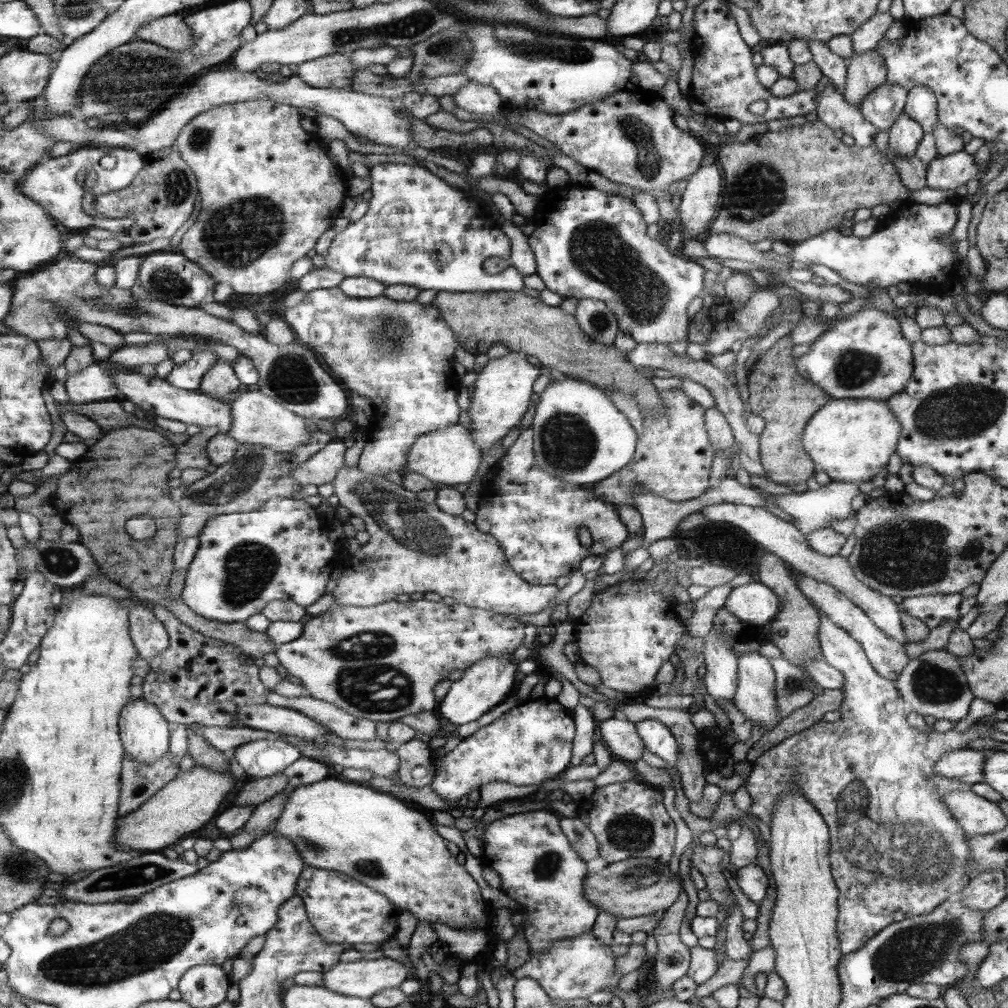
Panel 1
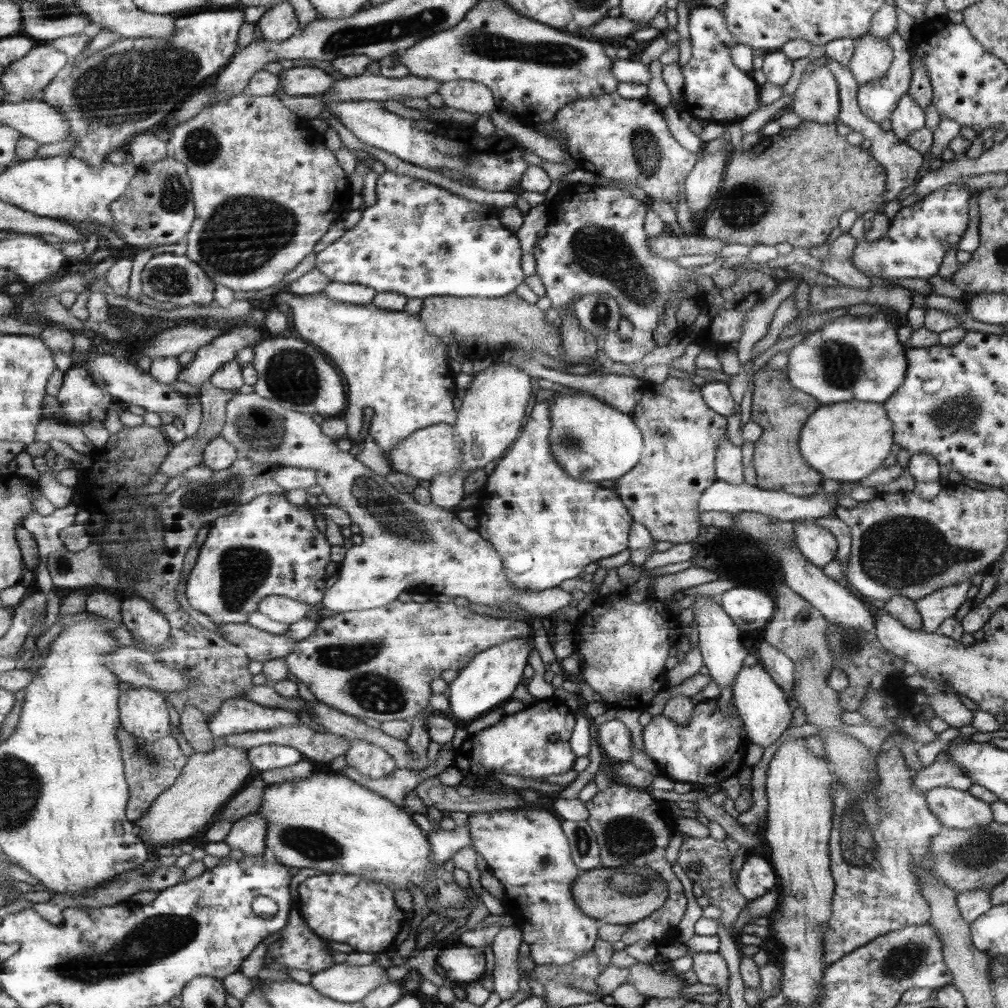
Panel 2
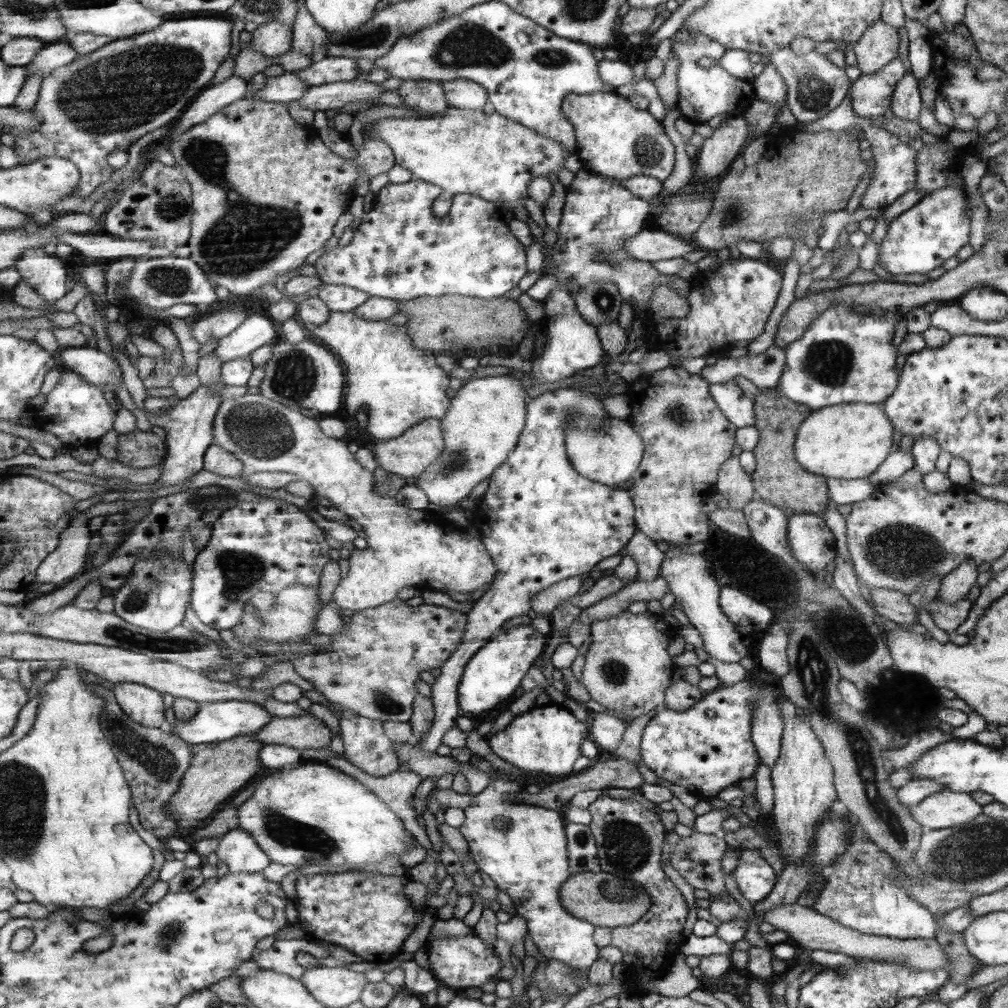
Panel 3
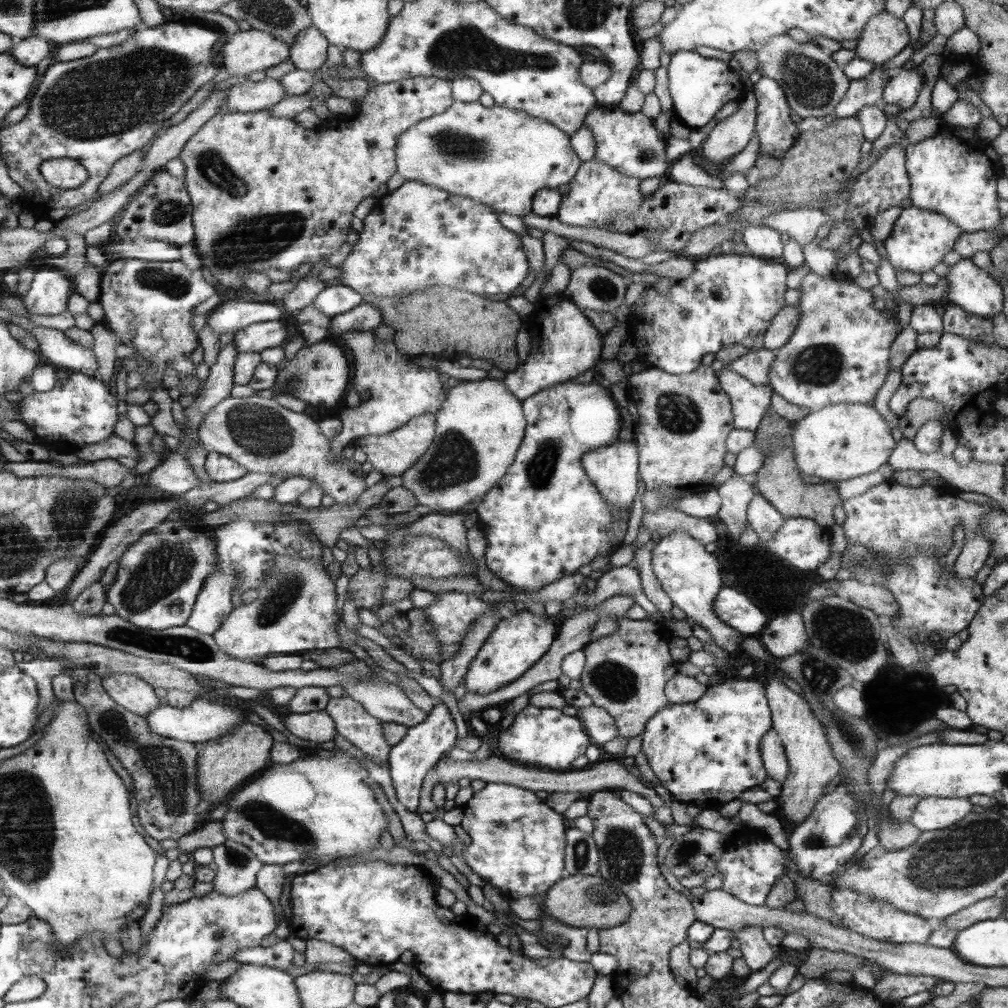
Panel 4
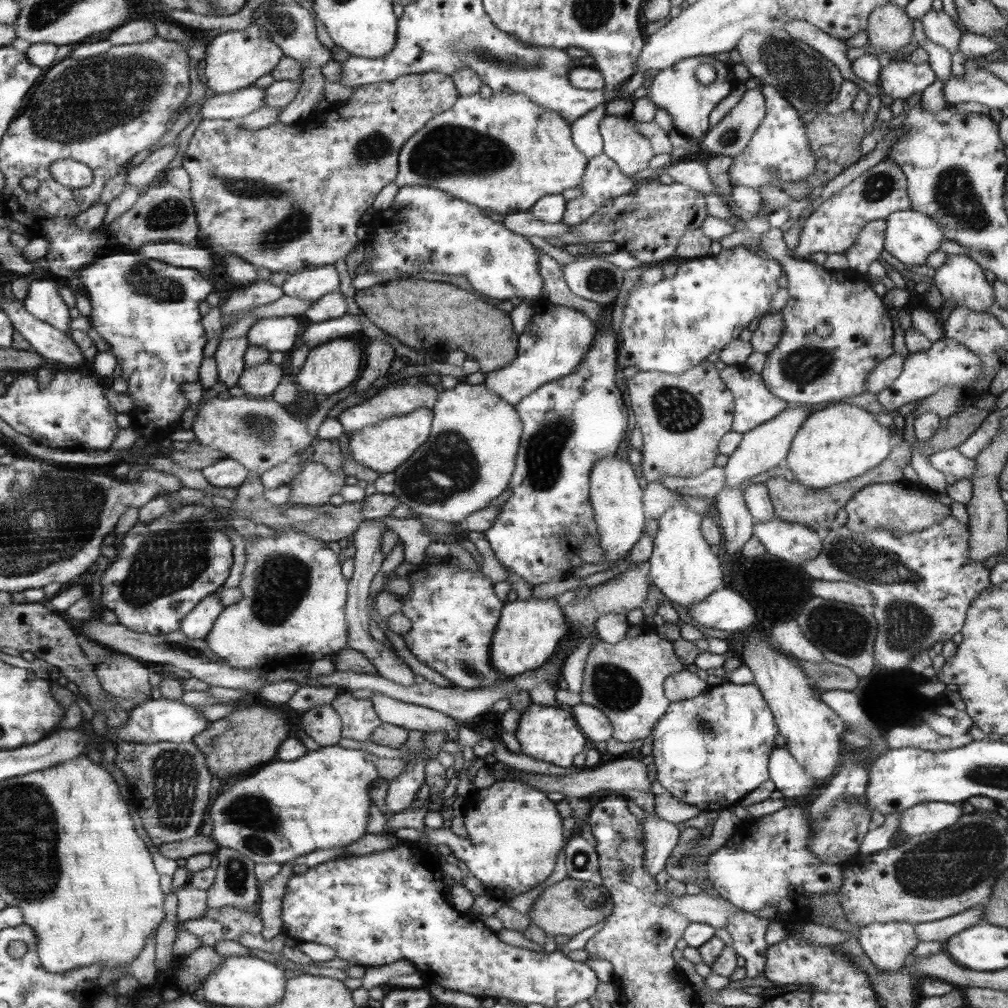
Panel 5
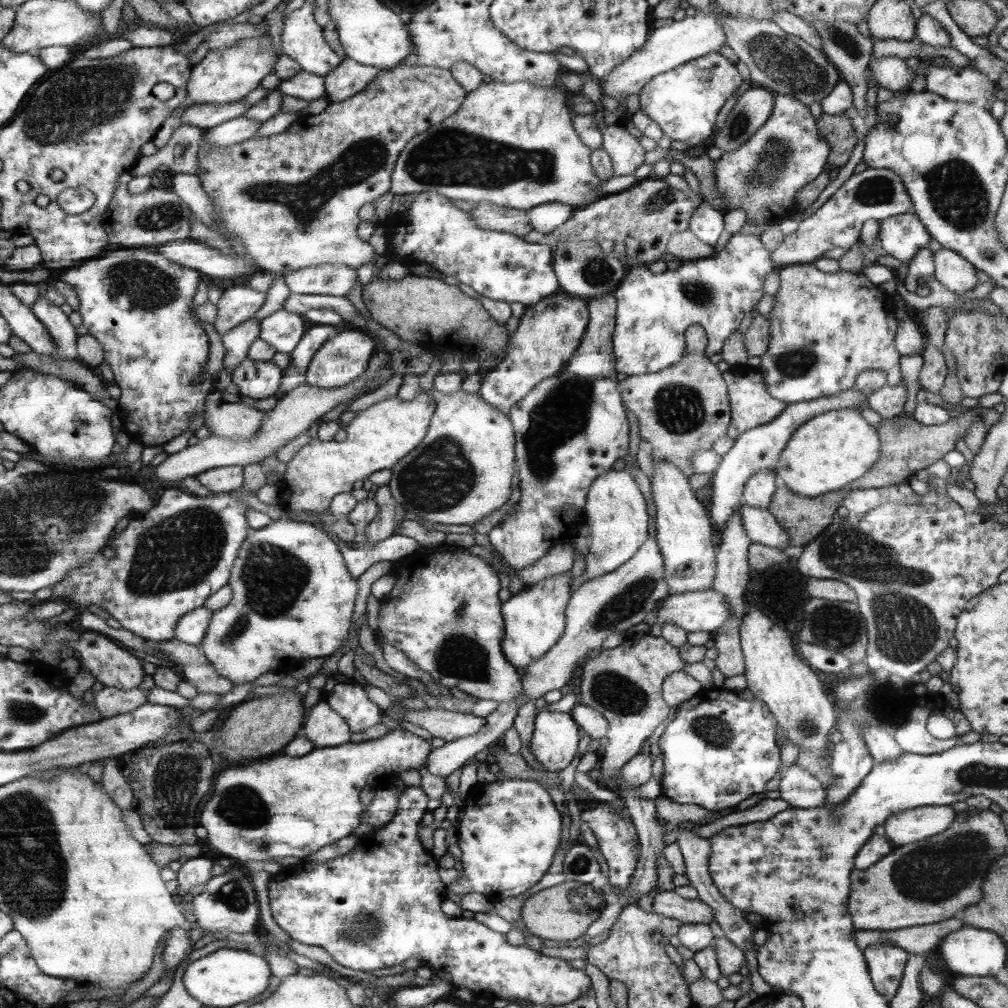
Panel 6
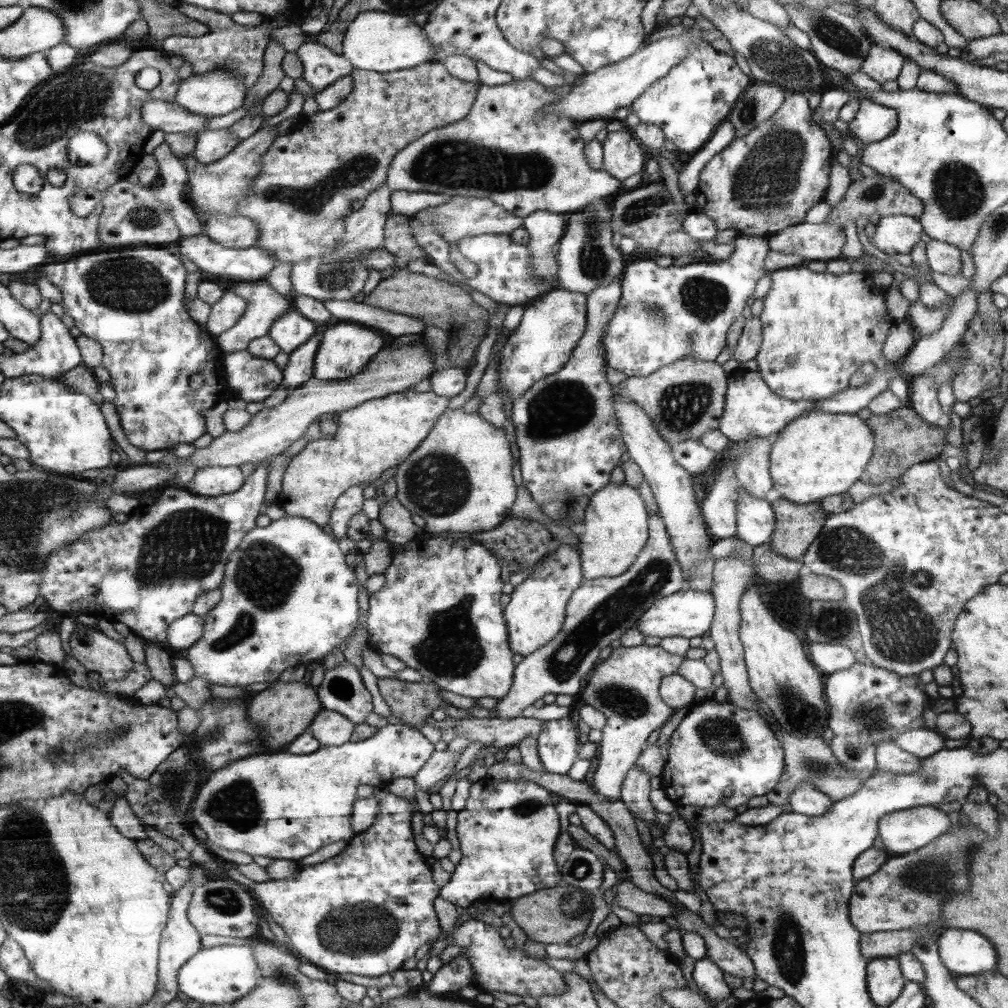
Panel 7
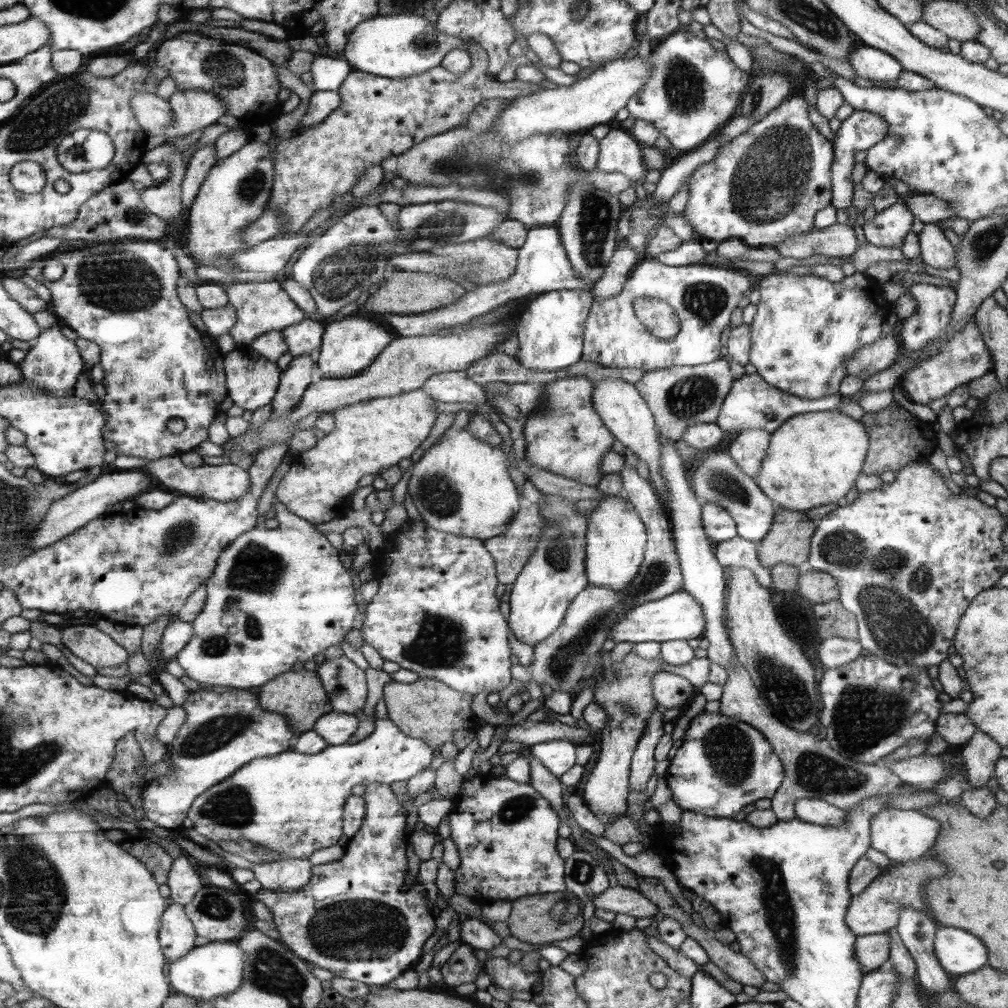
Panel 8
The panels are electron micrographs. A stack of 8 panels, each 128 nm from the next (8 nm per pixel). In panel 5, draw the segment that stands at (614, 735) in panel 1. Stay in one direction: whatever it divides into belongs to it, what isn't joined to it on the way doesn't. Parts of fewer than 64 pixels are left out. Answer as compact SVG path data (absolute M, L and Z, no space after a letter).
M581 702L569 710L588 740L601 746L613 737L612 724L599 708Z

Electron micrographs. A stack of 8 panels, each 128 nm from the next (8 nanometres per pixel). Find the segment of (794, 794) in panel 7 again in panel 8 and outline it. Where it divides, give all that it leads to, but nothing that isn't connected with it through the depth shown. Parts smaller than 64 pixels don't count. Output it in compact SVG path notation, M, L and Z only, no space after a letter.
M821 798L798 799L795 816L812 824L839 827L847 821L847 813Z

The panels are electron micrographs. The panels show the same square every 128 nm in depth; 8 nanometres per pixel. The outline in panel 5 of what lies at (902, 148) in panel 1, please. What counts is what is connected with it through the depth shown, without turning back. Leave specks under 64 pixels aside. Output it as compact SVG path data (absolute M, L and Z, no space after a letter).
M883 61L880 71L882 90L885 100L894 102L896 100L908 99L912 94L922 93L923 90L936 80L935 72L927 62L918 65L906 61Z

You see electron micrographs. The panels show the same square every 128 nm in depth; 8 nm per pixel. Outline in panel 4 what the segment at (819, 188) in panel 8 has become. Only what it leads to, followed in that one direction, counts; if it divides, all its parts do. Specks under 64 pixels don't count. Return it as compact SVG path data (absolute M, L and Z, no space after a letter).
M762 75L758 82L752 85L752 92L759 98L759 114L756 123L756 136L758 136L758 153L768 155L775 159L786 159L787 152L799 142L800 130L798 124L792 122L792 109L787 104L787 95L779 81L772 77Z

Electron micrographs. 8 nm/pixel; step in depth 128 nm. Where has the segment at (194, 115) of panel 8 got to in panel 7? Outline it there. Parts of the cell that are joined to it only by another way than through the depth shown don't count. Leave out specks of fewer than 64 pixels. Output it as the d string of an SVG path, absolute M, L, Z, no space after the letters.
M216 67L215 70L197 75L193 74L181 81L174 102L182 108L186 108L188 112L211 119L234 112L244 105L246 99L246 85L232 74L232 70L226 67Z

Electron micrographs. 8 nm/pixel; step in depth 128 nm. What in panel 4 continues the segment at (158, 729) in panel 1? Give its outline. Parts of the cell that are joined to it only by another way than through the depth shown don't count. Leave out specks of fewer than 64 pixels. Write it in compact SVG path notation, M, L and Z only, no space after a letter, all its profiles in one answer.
M111 672L103 677L103 687L118 704L144 719L160 706L152 685L130 672Z

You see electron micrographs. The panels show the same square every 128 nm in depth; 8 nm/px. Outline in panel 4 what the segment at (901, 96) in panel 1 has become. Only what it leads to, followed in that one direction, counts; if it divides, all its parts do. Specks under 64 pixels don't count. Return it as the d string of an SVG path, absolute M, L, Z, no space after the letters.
M876 65L868 76L851 80L847 94L840 100L834 116L837 119L849 118L860 112L864 105L882 106L884 85L893 73L893 70L888 72L881 65Z

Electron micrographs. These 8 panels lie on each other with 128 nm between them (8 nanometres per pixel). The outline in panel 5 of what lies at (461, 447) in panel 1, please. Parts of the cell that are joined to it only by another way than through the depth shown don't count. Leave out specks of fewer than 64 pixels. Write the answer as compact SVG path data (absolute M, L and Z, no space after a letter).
M418 408L418 410L402 416L384 419L378 424L350 434L350 456L372 471L394 472L401 464L406 463L422 444L427 442L431 436L433 422L434 412L431 408Z

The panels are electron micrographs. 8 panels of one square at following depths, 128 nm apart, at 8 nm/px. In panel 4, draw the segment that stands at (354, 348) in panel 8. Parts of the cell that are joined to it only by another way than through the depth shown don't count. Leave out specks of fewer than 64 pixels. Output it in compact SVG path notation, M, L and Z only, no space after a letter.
M335 340L316 342L310 346L304 345L293 358L284 357L276 366L276 382L272 391L288 392L296 398L312 404L334 408L340 398L344 396L350 380L350 360L346 354L336 346Z

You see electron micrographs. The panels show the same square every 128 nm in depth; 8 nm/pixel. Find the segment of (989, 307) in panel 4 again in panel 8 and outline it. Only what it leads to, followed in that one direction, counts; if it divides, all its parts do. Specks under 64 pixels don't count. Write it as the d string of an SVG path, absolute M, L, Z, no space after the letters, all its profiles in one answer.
M924 223L922 233L918 234L920 259L932 268L955 267L954 246L950 244L942 229L934 223Z

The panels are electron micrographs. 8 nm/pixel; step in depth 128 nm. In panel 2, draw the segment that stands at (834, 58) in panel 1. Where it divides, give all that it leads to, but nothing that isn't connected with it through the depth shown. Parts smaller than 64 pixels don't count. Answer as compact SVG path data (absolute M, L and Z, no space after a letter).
M824 54L821 58L824 61L824 66L826 68L830 68L831 72L834 72L836 79L838 80L839 85L839 100L842 105L842 111L838 114L838 120L836 120L837 124L845 124L850 127L852 131L858 132L862 134L865 138L870 140L871 149L869 152L872 154L877 161L880 162L880 165L883 166L883 169L887 170L887 191L884 192L885 202L889 202L895 196L897 196L900 192L902 192L905 188L914 184L916 178L918 178L918 174L920 169L922 168L924 158L923 155L908 146L907 143L898 141L896 137L894 137L894 133L891 131L884 132L880 124L870 121L859 108L857 104L857 90L859 84L856 82L855 76L852 74L852 71L843 64L836 62L836 60L832 60L826 54Z

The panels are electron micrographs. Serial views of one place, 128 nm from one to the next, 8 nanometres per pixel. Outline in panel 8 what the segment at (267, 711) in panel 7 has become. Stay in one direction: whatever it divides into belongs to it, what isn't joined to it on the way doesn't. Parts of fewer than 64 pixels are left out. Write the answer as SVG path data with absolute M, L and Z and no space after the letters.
M304 668L300 671L290 670L284 675L277 676L255 691L259 696L260 705L268 712L284 714L288 722L291 722L292 729L298 734L313 730L321 718L334 710L318 673Z

